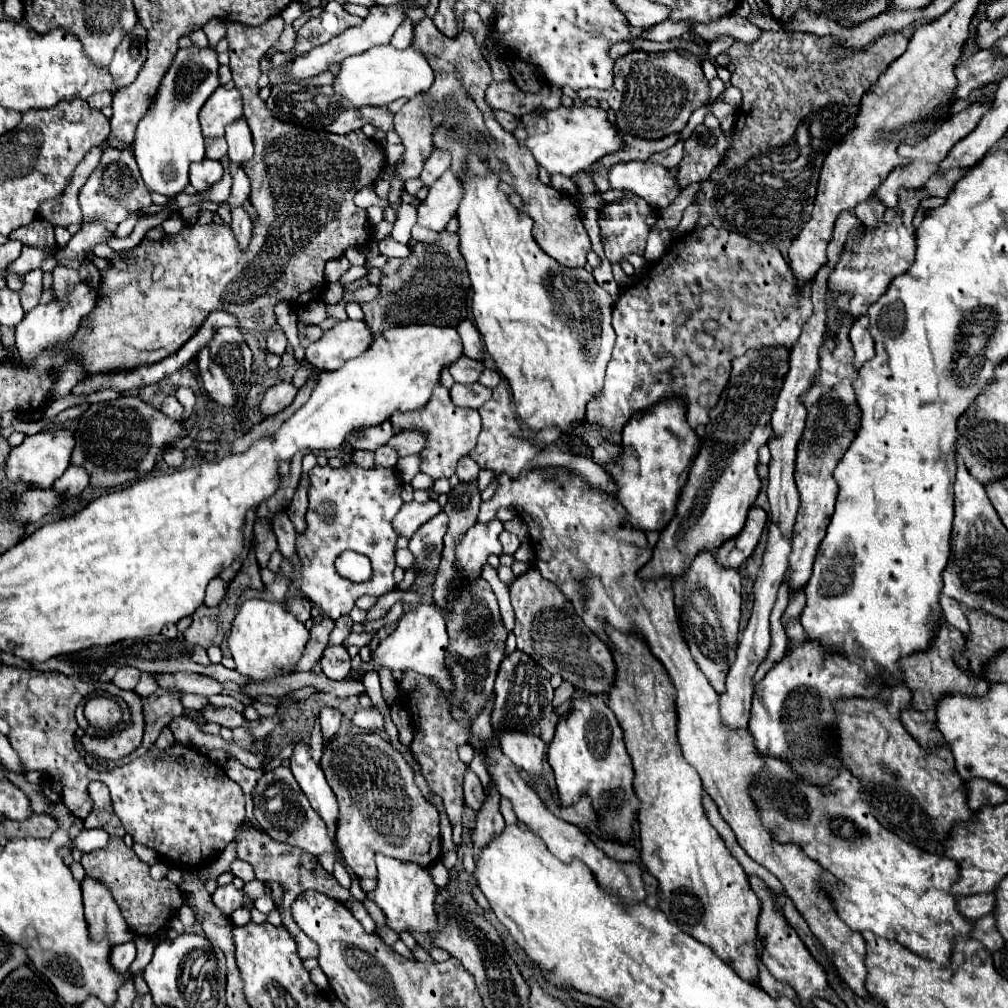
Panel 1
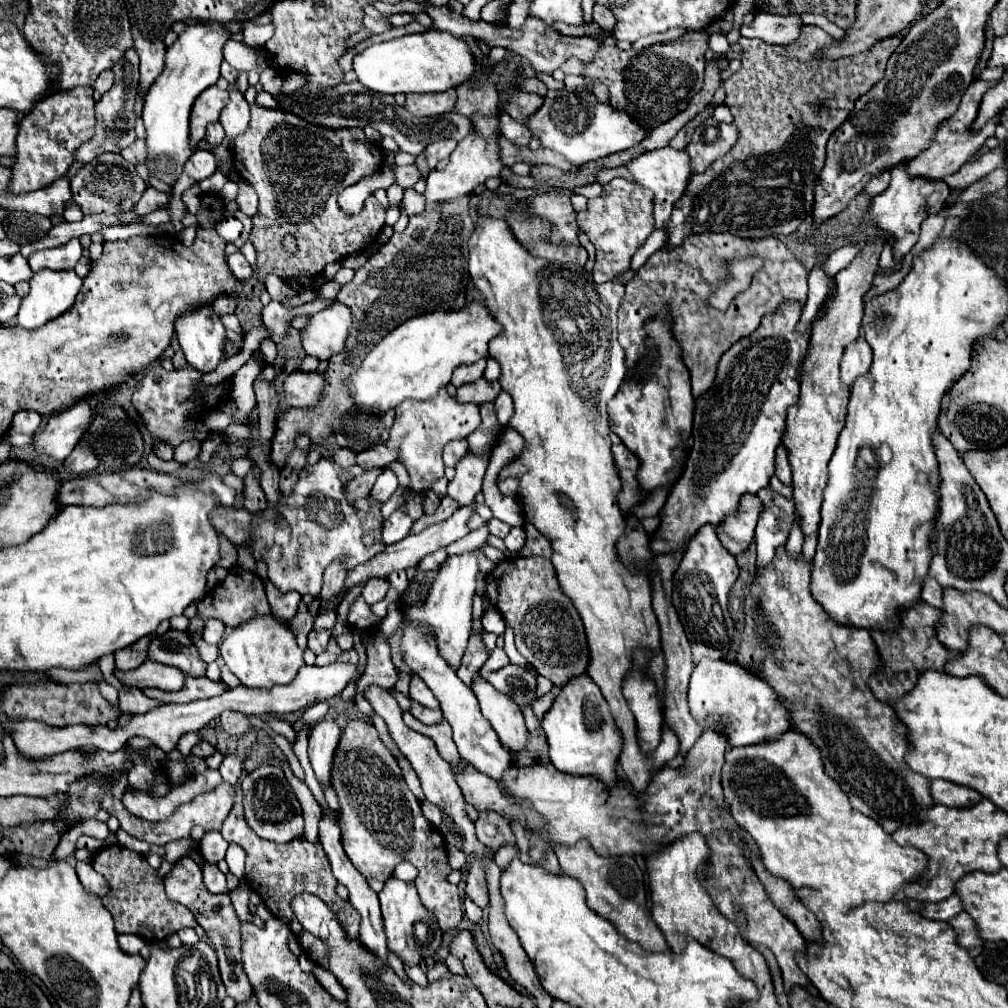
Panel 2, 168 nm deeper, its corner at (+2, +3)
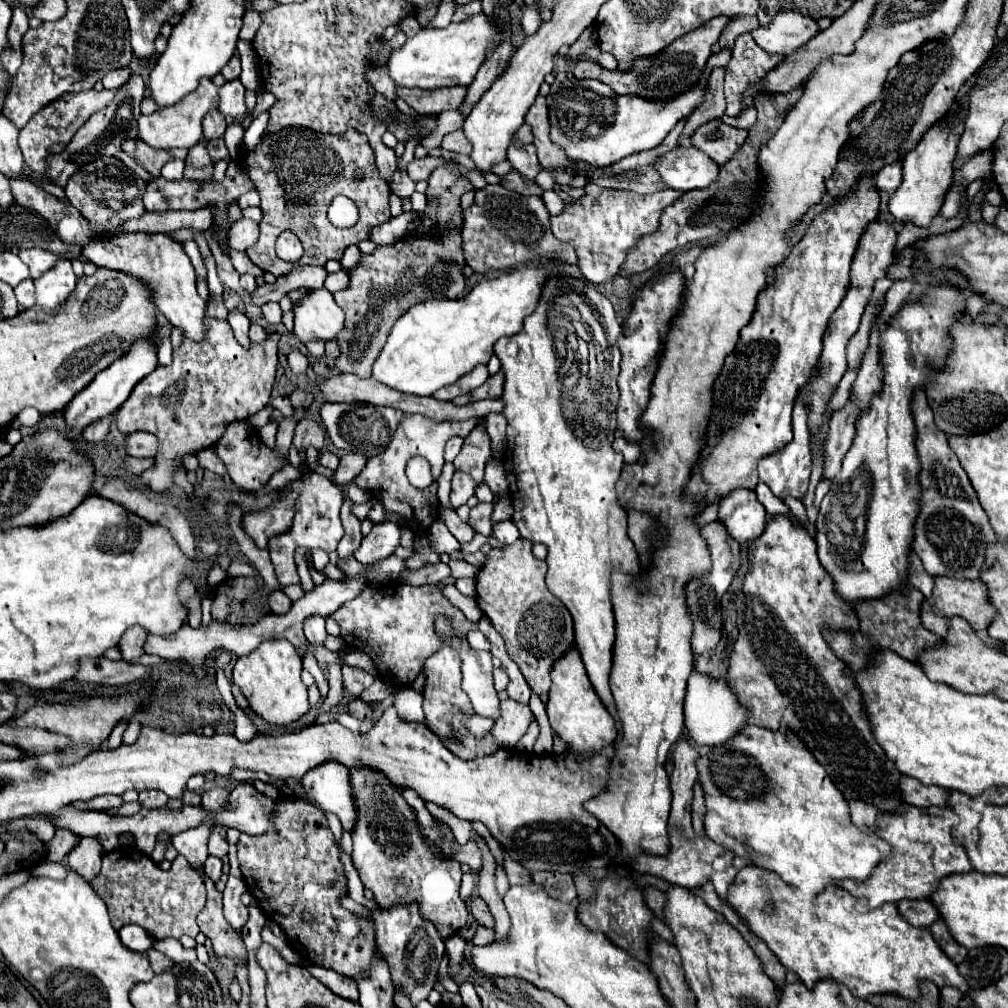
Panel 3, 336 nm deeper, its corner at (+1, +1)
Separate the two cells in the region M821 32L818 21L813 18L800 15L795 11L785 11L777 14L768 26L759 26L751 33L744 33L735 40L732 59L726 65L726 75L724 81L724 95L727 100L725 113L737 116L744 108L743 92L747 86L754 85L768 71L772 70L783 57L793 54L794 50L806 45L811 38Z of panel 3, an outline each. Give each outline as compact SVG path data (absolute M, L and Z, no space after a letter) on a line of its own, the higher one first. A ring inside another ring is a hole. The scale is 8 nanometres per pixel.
M785 11L777 14L768 26L759 26L751 35L766 52L785 57L806 45L820 32L818 21L795 11Z
M744 33L735 40L732 59L726 65L724 95L727 100L725 113L737 116L744 108L743 92L754 85L783 59L781 54L770 54L754 41L751 33Z

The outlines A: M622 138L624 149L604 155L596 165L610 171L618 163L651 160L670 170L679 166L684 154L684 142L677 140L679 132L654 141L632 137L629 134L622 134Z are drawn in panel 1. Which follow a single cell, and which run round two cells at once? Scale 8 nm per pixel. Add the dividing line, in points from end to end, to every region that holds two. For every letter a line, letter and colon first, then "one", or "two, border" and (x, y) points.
A: two, border (677, 142), (667, 148), (658, 150), (650, 159)

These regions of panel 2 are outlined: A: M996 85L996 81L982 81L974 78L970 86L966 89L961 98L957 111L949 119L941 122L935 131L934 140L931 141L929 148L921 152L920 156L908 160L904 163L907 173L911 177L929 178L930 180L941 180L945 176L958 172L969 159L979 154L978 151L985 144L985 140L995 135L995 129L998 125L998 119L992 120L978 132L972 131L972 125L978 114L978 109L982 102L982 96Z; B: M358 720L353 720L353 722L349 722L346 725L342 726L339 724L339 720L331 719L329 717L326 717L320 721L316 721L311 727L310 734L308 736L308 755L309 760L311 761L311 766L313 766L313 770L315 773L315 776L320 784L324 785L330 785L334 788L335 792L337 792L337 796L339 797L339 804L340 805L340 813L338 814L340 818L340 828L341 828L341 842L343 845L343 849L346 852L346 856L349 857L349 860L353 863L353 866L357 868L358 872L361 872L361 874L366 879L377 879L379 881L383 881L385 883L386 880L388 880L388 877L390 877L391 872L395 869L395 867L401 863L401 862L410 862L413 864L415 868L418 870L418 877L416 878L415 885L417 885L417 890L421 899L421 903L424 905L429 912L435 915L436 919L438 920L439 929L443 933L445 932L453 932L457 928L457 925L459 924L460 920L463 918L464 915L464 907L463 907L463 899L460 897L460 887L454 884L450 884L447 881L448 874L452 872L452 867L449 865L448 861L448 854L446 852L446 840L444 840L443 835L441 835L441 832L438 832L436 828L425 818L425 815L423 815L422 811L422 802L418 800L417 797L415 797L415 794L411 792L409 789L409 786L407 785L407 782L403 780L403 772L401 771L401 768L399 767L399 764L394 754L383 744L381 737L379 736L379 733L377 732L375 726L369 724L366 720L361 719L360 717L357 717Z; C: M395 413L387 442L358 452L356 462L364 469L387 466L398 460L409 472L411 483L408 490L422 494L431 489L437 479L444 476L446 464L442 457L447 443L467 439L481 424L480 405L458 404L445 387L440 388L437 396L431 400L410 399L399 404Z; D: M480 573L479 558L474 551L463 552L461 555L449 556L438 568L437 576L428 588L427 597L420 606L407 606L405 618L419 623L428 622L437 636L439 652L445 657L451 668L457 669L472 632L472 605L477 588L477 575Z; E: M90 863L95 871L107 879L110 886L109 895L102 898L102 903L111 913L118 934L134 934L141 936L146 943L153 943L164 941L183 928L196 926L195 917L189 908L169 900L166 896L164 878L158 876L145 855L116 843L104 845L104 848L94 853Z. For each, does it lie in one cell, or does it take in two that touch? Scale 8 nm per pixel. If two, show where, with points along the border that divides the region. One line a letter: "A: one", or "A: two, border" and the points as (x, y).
A: one
B: two, border (343, 726), (338, 743), (332, 753), (330, 784)
C: two, border (385, 444), (389, 447), (394, 447), (398, 451), (397, 459)
D: one
E: one

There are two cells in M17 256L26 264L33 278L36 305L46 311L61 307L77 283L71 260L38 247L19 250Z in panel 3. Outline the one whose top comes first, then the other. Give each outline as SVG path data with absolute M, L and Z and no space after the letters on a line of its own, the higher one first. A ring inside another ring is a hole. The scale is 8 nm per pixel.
M38 247L19 250L17 256L20 258L20 261L26 264L27 269L30 271L30 277L33 280L40 278L59 259L63 259L63 255L57 255L48 250L39 249Z
M59 259L34 281L36 289L36 305L46 311L57 310L70 297L76 287L77 277L72 271L70 259Z

